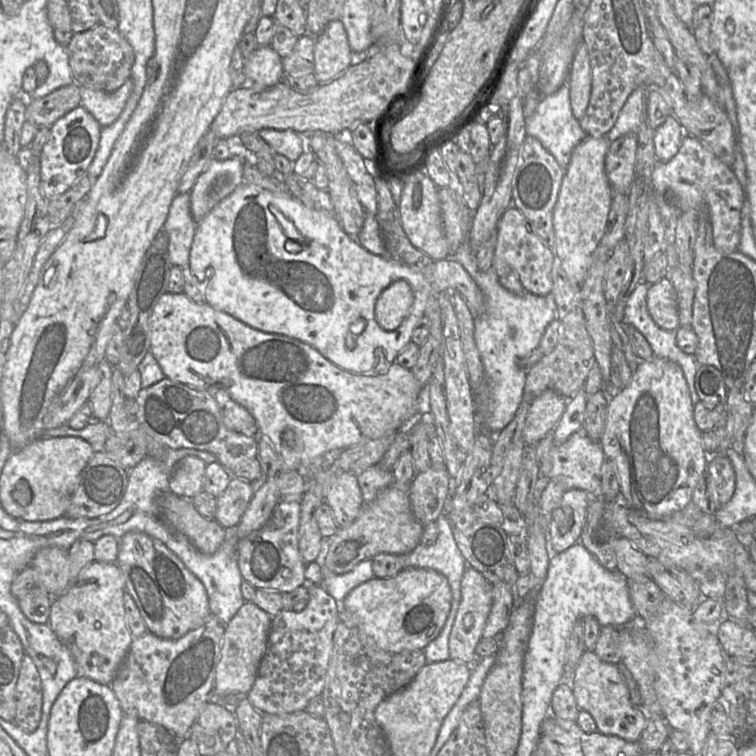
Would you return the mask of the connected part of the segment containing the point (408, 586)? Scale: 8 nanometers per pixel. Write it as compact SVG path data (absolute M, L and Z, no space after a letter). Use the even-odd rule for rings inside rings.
M407 567L399 574L390 578L377 578L374 577L367 582L364 582L357 587L355 587L344 599L341 604L341 609L345 609L351 612L359 621L359 628L364 631L364 633L372 638L379 648L389 653L401 653L404 651L414 651L414 650L424 650L424 648L440 634L451 609L452 602L452 592L447 578L432 569L425 568L415 568Z

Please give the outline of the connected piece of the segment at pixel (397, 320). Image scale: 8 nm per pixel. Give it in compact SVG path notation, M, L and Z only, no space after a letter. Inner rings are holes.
M397 280L390 284L375 303L375 318L386 331L396 330L410 313L414 295L410 284Z

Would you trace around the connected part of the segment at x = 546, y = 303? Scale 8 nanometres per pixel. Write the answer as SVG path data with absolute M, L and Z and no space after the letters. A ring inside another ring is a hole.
M464 242L453 258L464 267L484 295L483 310L474 321L474 337L492 393L492 413L484 418L484 431L497 434L513 420L523 400L527 370L518 365L518 360L538 347L546 327L557 318L557 306L551 292L545 296L529 292L514 294L503 287L493 267L487 271L479 269L469 242ZM510 329L516 329L516 334L511 335Z

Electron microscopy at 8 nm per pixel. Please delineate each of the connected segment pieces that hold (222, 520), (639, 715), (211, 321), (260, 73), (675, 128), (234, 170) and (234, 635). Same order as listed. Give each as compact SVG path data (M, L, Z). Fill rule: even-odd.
M232 477L225 491L217 497L214 519L224 528L236 527L253 495L251 482Z
M586 651L569 683L577 706L593 717L600 733L618 736L628 742L639 742L649 716L632 704L629 689L618 666L602 661L594 651Z
M167 291L159 298L149 317L149 328L149 351L152 352L166 378L189 385L195 389L211 391L212 393L213 390L217 388L226 389L230 397L235 402L245 407L254 417L257 422L260 435L269 438L272 445L281 456L286 467L292 470L307 468L308 466L317 463L317 461L321 459L325 453L331 450L348 449L357 446L364 441L378 439L387 434L395 433L403 426L407 426L406 424L410 424L411 421L414 421L418 414L423 410L421 401L423 386L421 386L421 384L416 380L410 369L404 368L396 362L391 365L389 371L384 375L362 376L348 372L333 364L318 350L305 342L286 335L268 333L250 327L230 314L213 308L205 301L193 301L184 292L170 293ZM286 436L290 437L291 440L285 441L284 438L286 438Z
M258 46L245 60L244 74L248 84L273 87L284 77L282 58L270 46Z
M670 114L654 132L654 151L656 160L667 162L678 152L684 135L687 135L677 118Z
M241 152L226 160L209 161L190 191L190 210L196 223L243 183L246 161Z
M246 601L225 626L221 658L216 668L214 694L217 696L247 695L252 689L260 663L266 654L272 619L253 601Z

